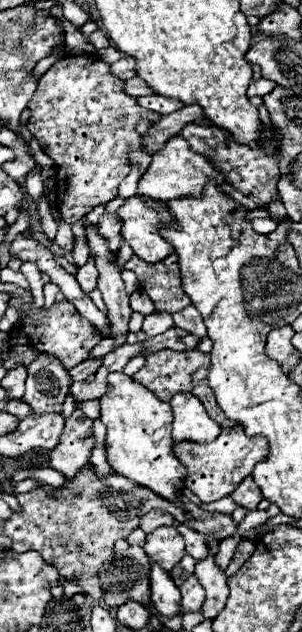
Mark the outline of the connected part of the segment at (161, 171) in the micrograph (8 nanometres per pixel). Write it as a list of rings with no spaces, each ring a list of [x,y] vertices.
[[[173,136],[171,140],[167,140],[165,148],[161,148],[159,152],[151,154],[151,164],[149,168],[145,170],[145,174],[139,178],[137,182],[137,194],[141,196],[147,196],[147,198],[159,198],[163,202],[167,200],[173,200],[173,198],[181,198],[185,194],[191,194],[191,196],[199,196],[201,194],[201,188],[205,186],[207,180],[217,180],[217,184],[233,198],[237,198],[237,202],[241,206],[247,206],[247,208],[259,208],[257,204],[253,204],[253,200],[249,200],[247,196],[243,196],[241,192],[233,190],[229,184],[225,184],[223,176],[209,164],[209,160],[205,156],[199,156],[195,154],[189,144],[181,138],[181,136]]]

